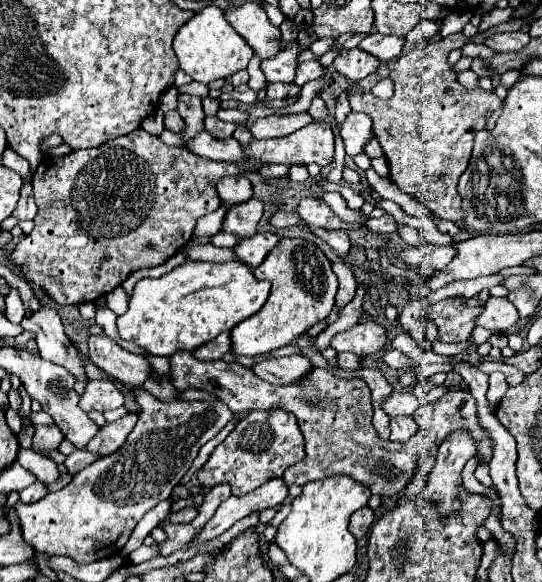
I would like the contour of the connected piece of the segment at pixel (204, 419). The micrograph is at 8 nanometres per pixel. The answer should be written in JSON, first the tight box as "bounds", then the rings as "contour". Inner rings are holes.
{"bounds":[16,389,234,563],"contour":[[[146,389],[136,391],[136,403],[140,405],[138,423],[116,453],[84,467],[64,489],[48,493],[38,503],[16,503],[24,539],[36,551],[72,557],[76,563],[92,563],[120,553],[144,513],[170,497],[200,447],[234,417],[222,401],[166,403]]]}

